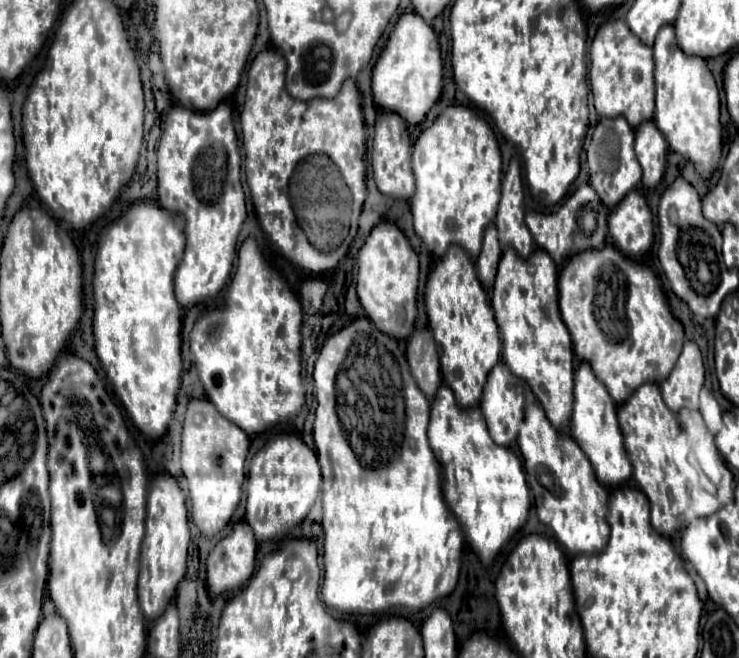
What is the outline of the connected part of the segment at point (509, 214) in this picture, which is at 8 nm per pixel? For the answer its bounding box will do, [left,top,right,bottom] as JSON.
[495,158,533,258]

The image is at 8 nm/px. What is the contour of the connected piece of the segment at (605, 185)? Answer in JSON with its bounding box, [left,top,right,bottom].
[587,118,641,208]

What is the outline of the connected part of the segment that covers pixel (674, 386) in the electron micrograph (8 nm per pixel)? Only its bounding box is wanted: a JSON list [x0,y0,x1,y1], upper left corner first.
[659,340,705,412]

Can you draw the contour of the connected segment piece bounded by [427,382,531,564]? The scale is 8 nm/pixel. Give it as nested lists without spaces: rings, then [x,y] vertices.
[[[443,382],[431,400],[429,444],[443,466],[443,492],[463,526],[463,534],[483,564],[489,564],[507,540],[527,520],[531,498],[519,456],[507,446],[495,446],[479,406],[461,408]]]

